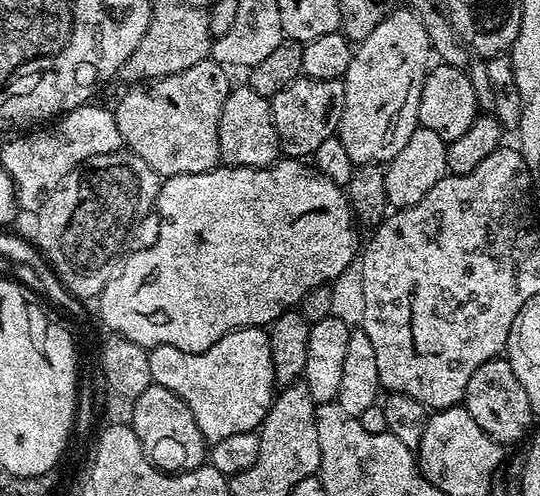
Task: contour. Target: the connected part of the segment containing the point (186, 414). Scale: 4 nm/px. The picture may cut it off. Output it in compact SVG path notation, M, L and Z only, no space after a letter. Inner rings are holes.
M154 385L139 393L139 397L133 400L131 426L145 451L145 458L166 473L194 471L206 462L207 444L199 433L199 427L195 425L191 409L187 409L184 401L167 389Z

